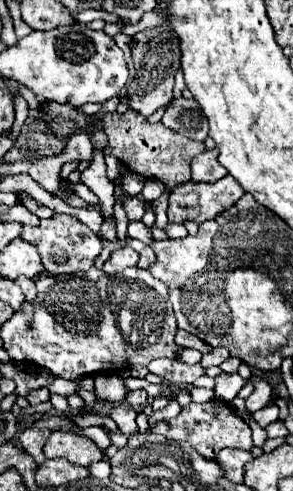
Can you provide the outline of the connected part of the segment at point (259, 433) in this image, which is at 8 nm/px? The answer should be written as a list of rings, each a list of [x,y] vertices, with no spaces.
[[[240,414],[246,422],[248,422],[248,426],[252,428],[252,440],[254,440],[254,446],[258,446],[258,448],[262,448],[262,444],[266,442],[266,430],[264,428],[260,428],[254,420],[252,420],[252,416],[248,416],[248,414]]]

